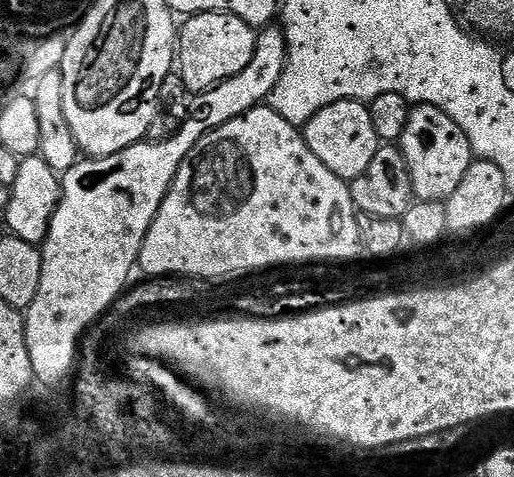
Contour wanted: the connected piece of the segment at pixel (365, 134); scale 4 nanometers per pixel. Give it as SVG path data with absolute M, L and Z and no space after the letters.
M356 99L335 101L335 105L319 109L319 113L315 113L315 117L305 124L303 134L311 153L315 153L315 157L319 157L319 161L323 161L331 173L346 181L357 179L359 173L367 170L379 146L369 108Z

